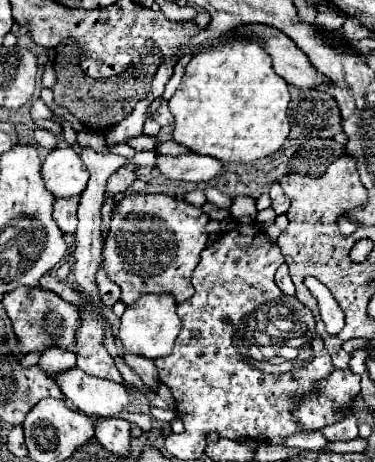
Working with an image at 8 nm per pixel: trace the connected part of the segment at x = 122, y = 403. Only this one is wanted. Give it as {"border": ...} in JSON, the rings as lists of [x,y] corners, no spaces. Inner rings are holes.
{"border":[[[78,367],[60,373],[54,379],[70,405],[88,417],[126,411],[126,405],[130,401],[130,389],[126,385],[84,375],[84,371],[80,371]]]}

